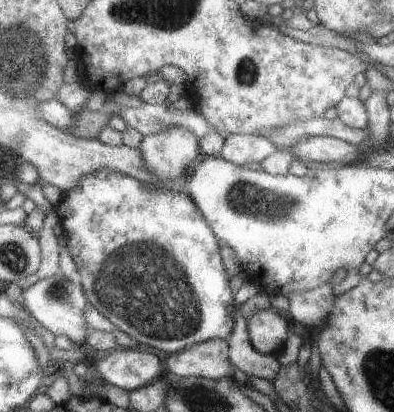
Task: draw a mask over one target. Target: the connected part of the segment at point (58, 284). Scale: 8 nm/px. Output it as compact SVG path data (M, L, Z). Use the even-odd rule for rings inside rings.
M51 275L37 283L33 283L33 295L27 297L27 301L21 301L30 310L32 318L50 335L66 335L75 344L83 344L89 337L91 330L85 323L85 307L87 297L83 293L83 285L69 281L65 275Z

